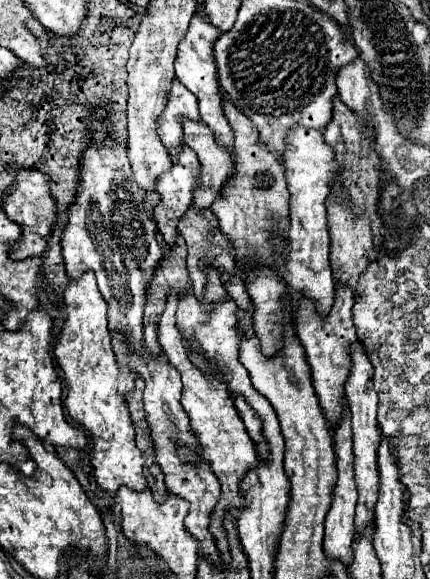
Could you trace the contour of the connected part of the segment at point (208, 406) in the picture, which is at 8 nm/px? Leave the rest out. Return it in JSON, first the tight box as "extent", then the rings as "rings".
{"extent":[158,294,256,562],"rings":[[[170,294],[168,296],[168,302],[166,302],[166,310],[164,314],[160,316],[160,326],[158,326],[158,338],[160,338],[160,344],[170,360],[170,364],[180,372],[182,376],[182,384],[184,384],[184,390],[182,390],[182,406],[190,418],[190,424],[192,424],[192,430],[198,434],[198,440],[202,444],[202,450],[204,450],[204,458],[212,464],[212,470],[214,474],[218,476],[220,480],[220,486],[222,486],[222,494],[220,494],[220,500],[218,504],[214,506],[212,510],[212,518],[210,518],[210,532],[216,540],[216,546],[220,550],[222,556],[222,562],[230,562],[230,556],[228,556],[228,538],[224,536],[224,530],[222,530],[222,518],[224,518],[224,512],[226,510],[232,510],[232,508],[240,508],[240,492],[238,492],[238,482],[240,478],[244,476],[246,470],[250,470],[252,466],[256,466],[256,450],[254,450],[254,442],[250,440],[246,428],[244,428],[244,422],[238,414],[238,410],[234,408],[234,402],[232,402],[232,394],[228,392],[228,388],[220,382],[212,382],[210,378],[206,378],[204,374],[200,374],[200,370],[190,362],[188,358],[188,350],[184,348],[182,344],[182,336],[176,328],[176,306],[178,306],[178,296],[176,294]]]}

